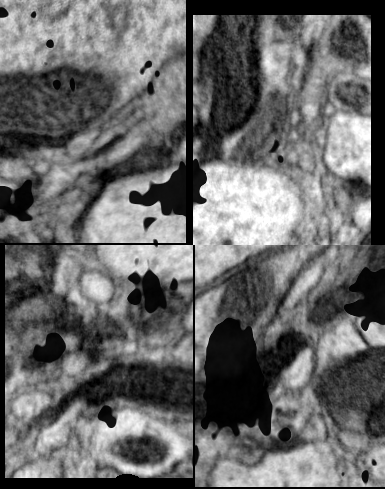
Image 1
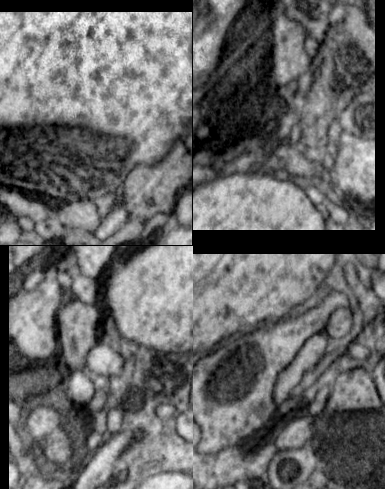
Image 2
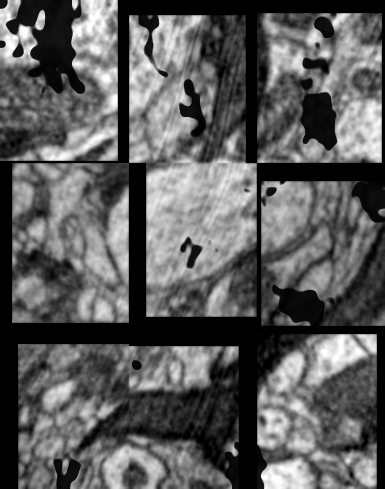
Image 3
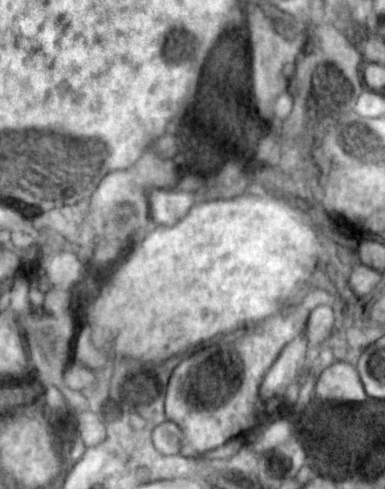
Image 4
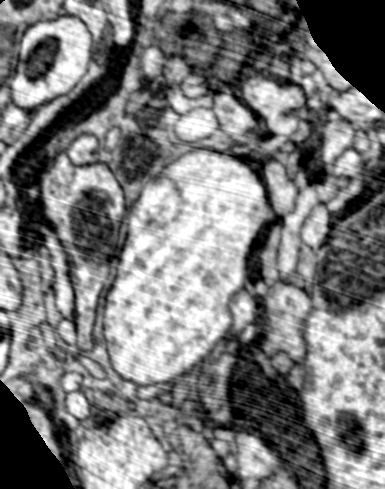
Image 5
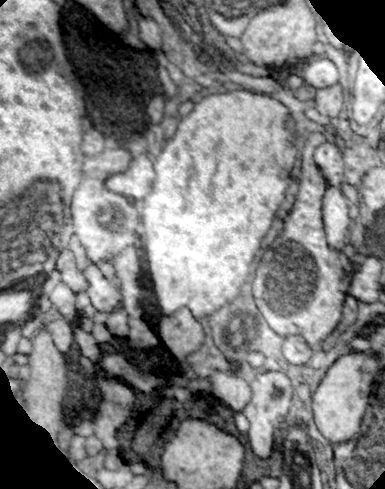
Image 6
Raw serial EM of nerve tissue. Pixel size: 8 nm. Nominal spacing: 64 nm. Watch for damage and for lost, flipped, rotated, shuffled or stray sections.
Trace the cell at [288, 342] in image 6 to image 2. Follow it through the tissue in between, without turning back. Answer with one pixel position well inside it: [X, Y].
[192, 425]

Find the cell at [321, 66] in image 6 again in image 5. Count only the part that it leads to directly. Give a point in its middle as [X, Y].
[77, 404]

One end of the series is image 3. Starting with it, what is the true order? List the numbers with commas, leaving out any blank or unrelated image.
3, 1, 5, 2, 4, 6

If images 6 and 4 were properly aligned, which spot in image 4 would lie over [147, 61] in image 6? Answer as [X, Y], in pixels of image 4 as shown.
[259, 127]

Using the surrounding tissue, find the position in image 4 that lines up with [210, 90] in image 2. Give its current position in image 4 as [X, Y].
[190, 117]

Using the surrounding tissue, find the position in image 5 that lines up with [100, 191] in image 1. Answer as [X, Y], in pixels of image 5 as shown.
[271, 204]

